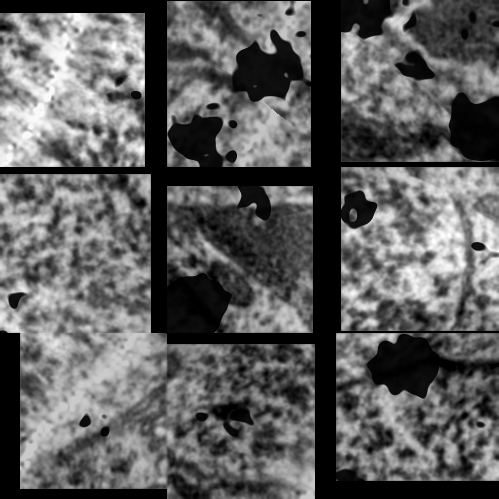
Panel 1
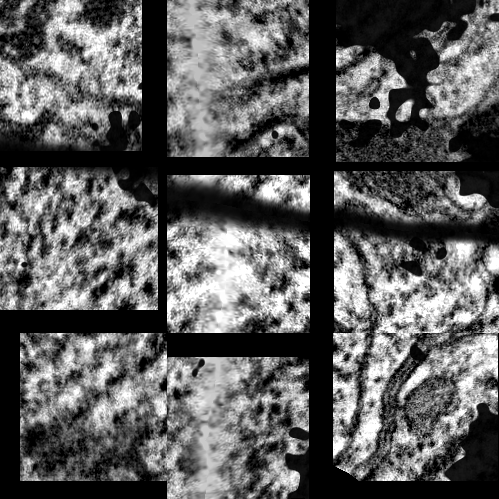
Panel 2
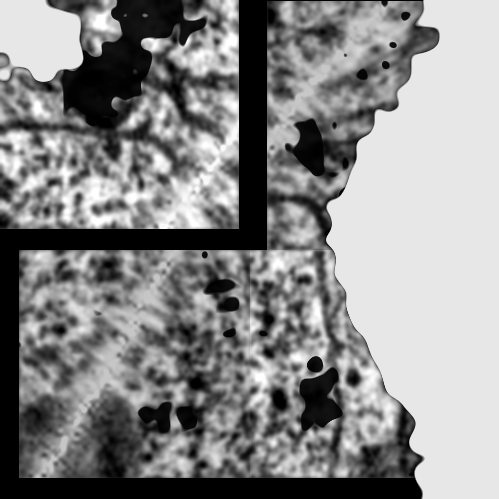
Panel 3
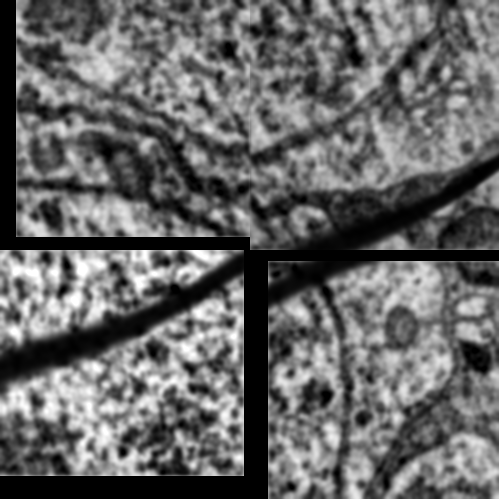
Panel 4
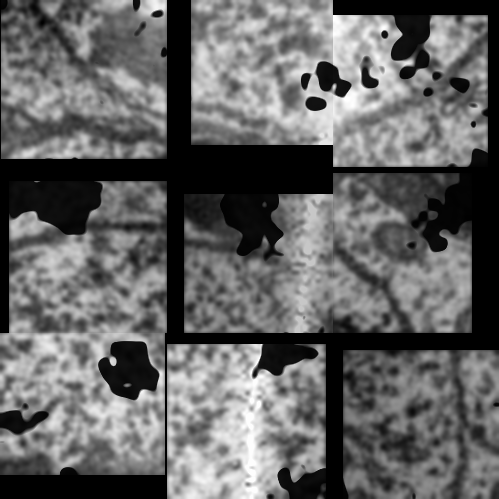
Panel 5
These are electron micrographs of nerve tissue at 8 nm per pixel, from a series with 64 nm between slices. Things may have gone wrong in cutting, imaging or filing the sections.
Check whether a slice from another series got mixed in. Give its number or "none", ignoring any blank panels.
none

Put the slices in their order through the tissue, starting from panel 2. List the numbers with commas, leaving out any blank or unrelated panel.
2, 4, 5, 1, 3

